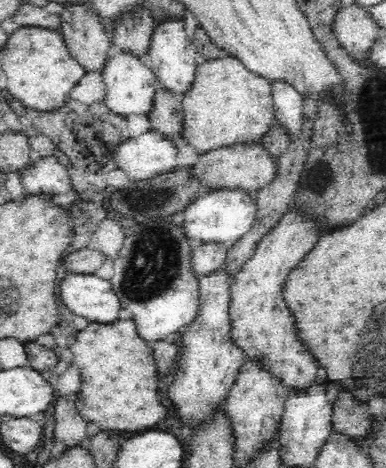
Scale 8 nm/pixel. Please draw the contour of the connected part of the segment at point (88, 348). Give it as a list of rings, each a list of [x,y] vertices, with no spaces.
[[[132,319],[113,324],[86,322],[71,344],[73,366],[81,370],[81,390],[77,394],[77,410],[87,422],[95,422],[101,431],[137,432],[153,428],[167,416],[165,404],[159,400],[157,364],[153,350],[139,336]]]

